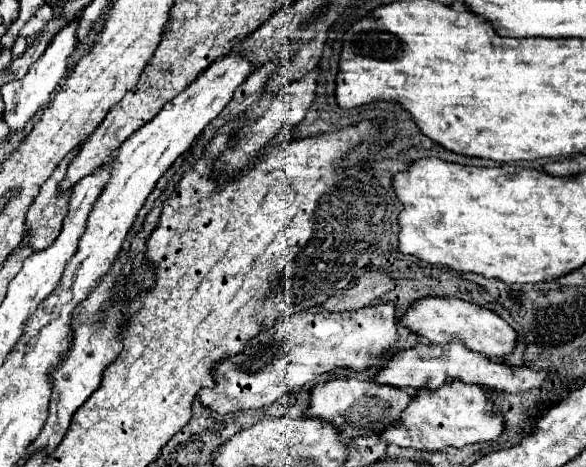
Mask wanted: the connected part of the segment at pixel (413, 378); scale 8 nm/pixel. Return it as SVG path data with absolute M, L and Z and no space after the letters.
M415 343L413 347L399 349L389 363L375 375L375 383L381 385L393 385L393 387L429 387L429 389L439 389L441 385L461 379L463 383L475 383L483 385L487 389L495 391L505 391L505 393L523 393L529 389L539 387L543 381L547 381L547 375L543 371L531 371L529 367L507 367L501 361L491 361L483 357L481 353L469 351L461 343L449 343L449 345L431 345L431 343Z

